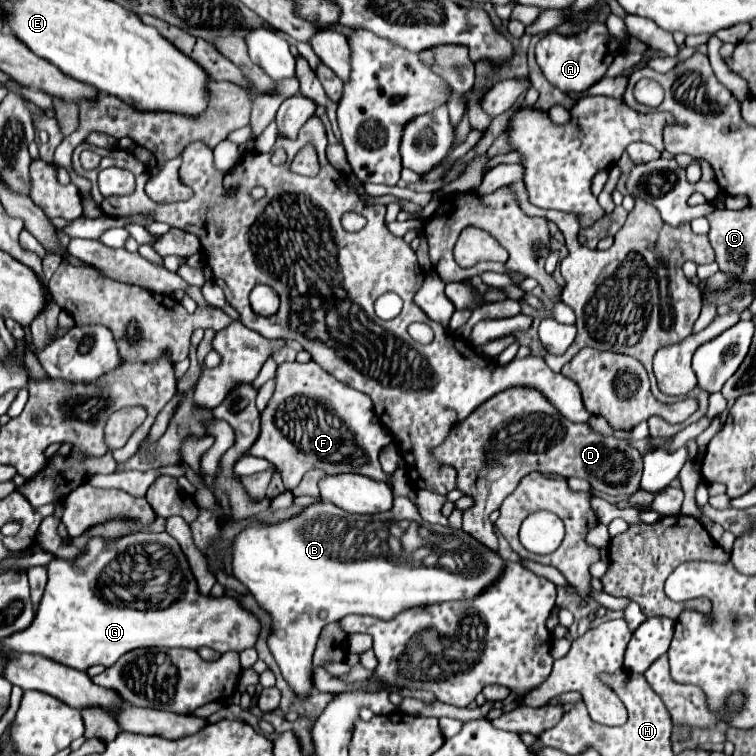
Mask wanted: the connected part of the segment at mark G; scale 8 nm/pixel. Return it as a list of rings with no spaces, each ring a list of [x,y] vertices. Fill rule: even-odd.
[[[131,532],[117,540],[93,536],[75,560],[53,558],[47,564],[47,574],[49,582],[33,622],[25,630],[3,638],[3,648],[21,654],[41,654],[69,668],[87,670],[95,664],[111,666],[135,648],[159,646],[199,650],[209,646],[221,654],[243,652],[255,646],[261,632],[261,620],[245,610],[237,598],[199,592],[187,556],[177,540],[167,532]],[[153,542],[159,542],[157,600],[143,596],[143,586],[139,592],[131,590],[131,574],[137,578],[135,574],[143,572],[137,568],[133,558],[141,552],[141,546]]]

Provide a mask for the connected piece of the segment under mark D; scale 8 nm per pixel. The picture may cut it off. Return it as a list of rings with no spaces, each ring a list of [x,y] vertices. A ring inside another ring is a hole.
[[[509,388],[501,392],[499,396],[487,400],[487,404],[479,406],[467,420],[457,424],[451,430],[451,436],[443,446],[435,450],[435,456],[443,462],[453,466],[457,472],[457,490],[461,490],[465,496],[475,500],[475,506],[463,512],[463,530],[469,532],[475,540],[485,544],[491,550],[497,550],[497,536],[493,530],[493,524],[489,520],[489,514],[501,506],[505,496],[509,496],[519,480],[527,472],[547,472],[547,474],[559,474],[559,476],[575,476],[583,478],[591,484],[593,490],[605,492],[609,496],[631,496],[639,490],[639,480],[643,472],[643,456],[639,450],[629,446],[623,440],[601,436],[593,432],[587,424],[575,424],[567,420],[565,416],[559,416],[559,412],[553,408],[553,404],[533,388]]]

